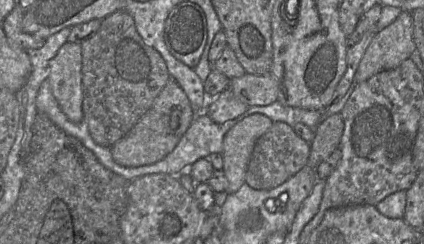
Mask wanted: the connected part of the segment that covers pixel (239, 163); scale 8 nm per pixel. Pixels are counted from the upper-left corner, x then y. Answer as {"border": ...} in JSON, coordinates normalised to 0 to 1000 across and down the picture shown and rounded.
{"border":[[[597,467],[554,508],[526,570],[526,705],[538,738],[533,795],[580,750],[578,713],[604,578],[646,500],[620,467]]]}

